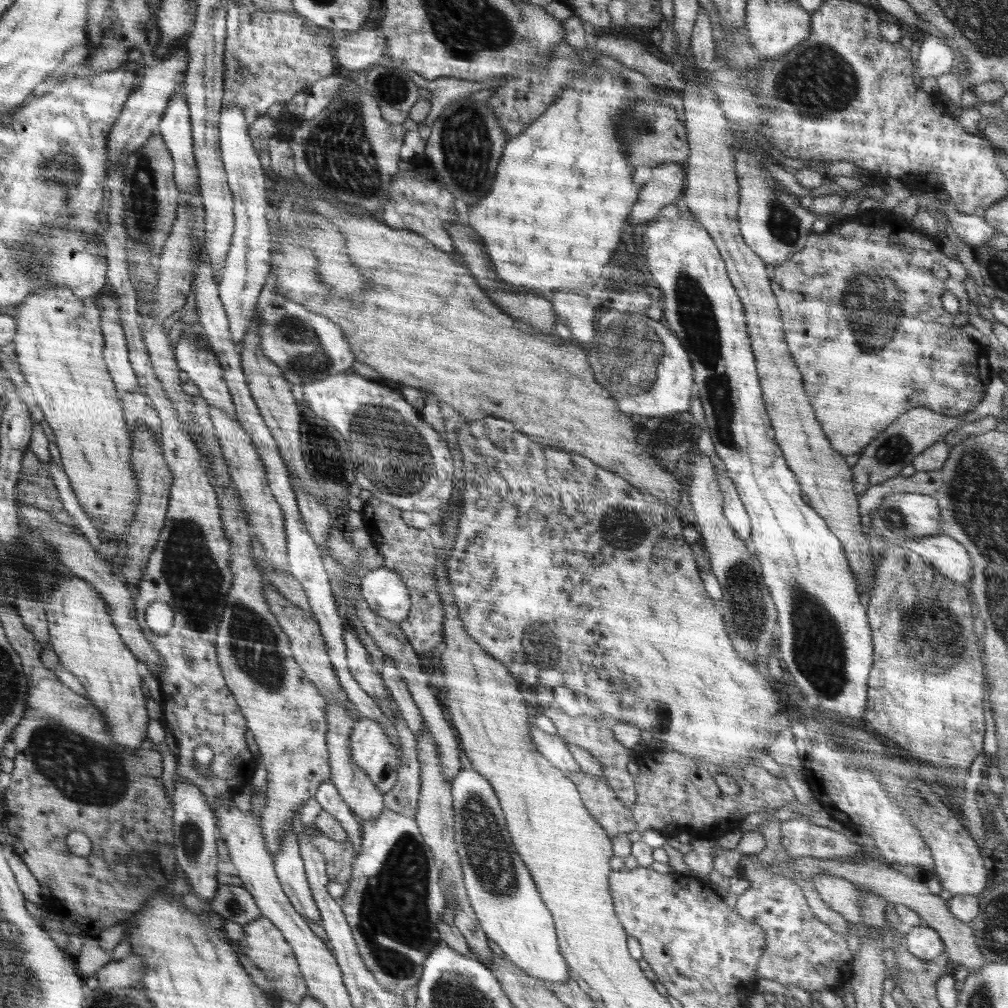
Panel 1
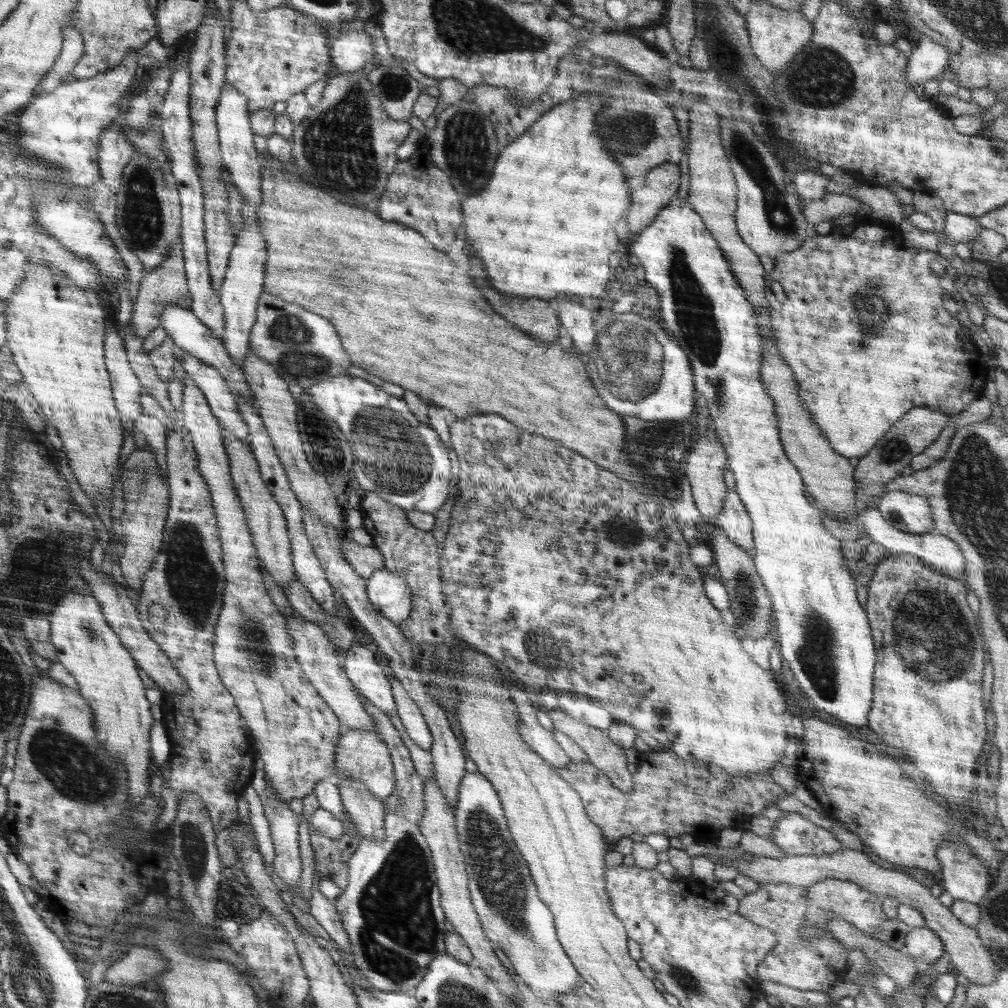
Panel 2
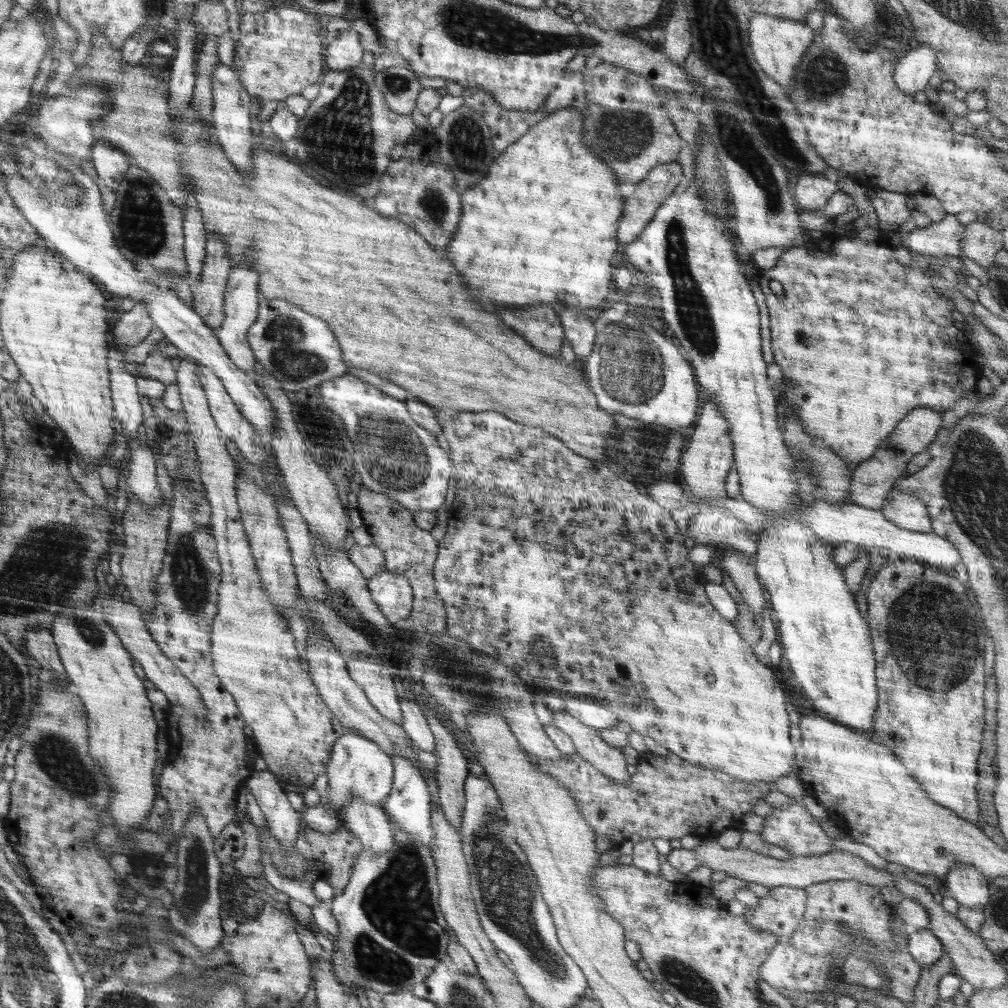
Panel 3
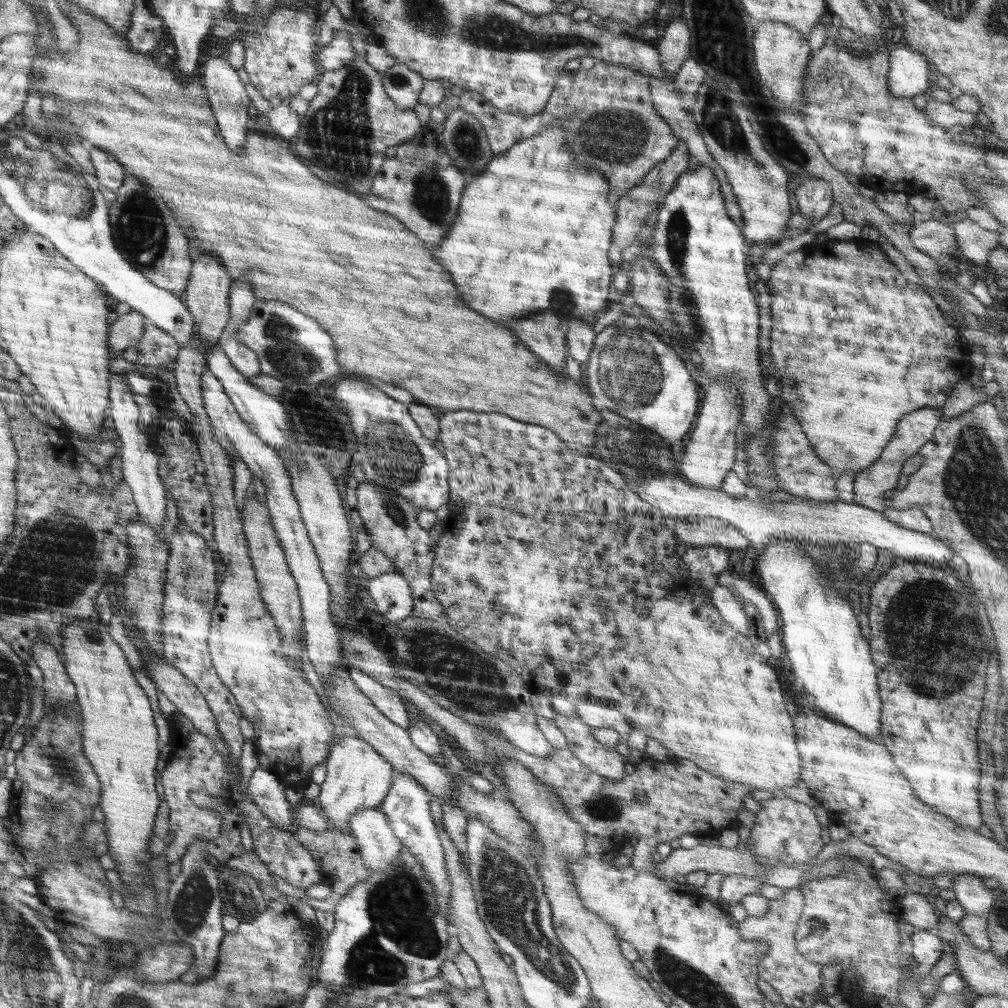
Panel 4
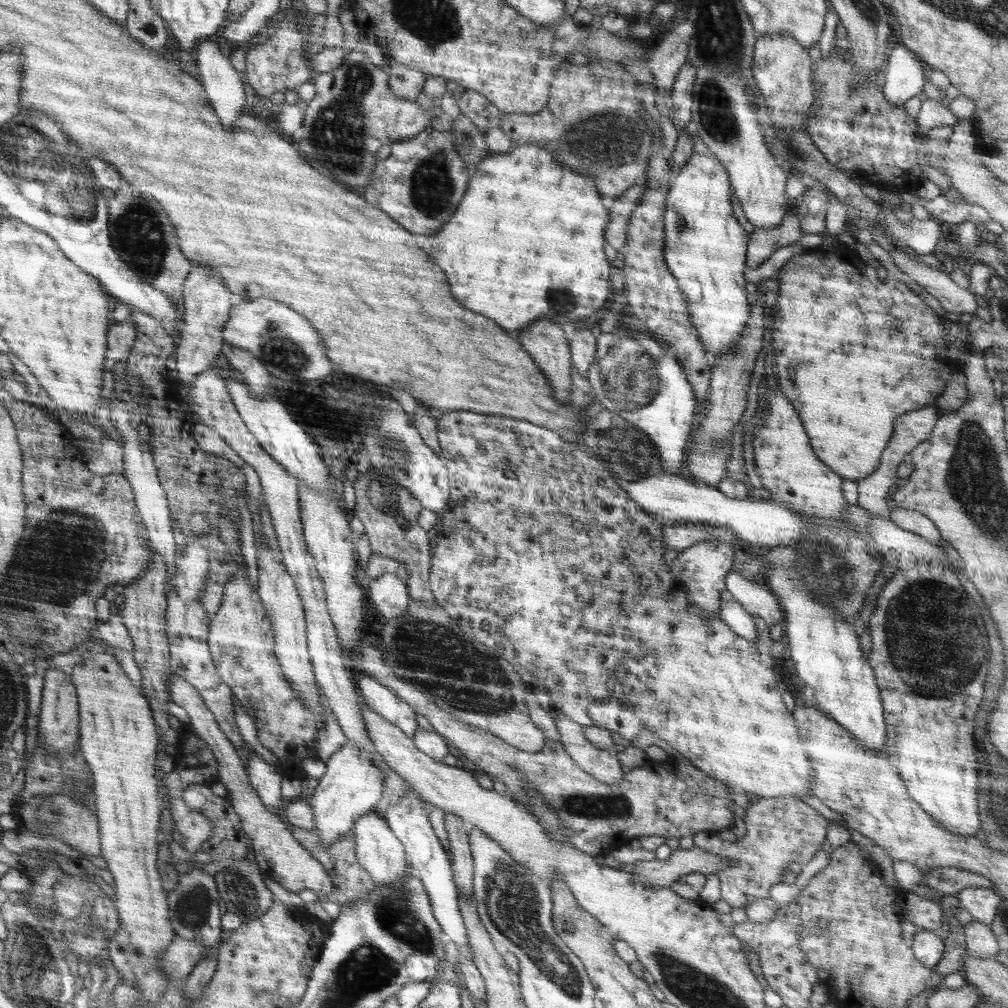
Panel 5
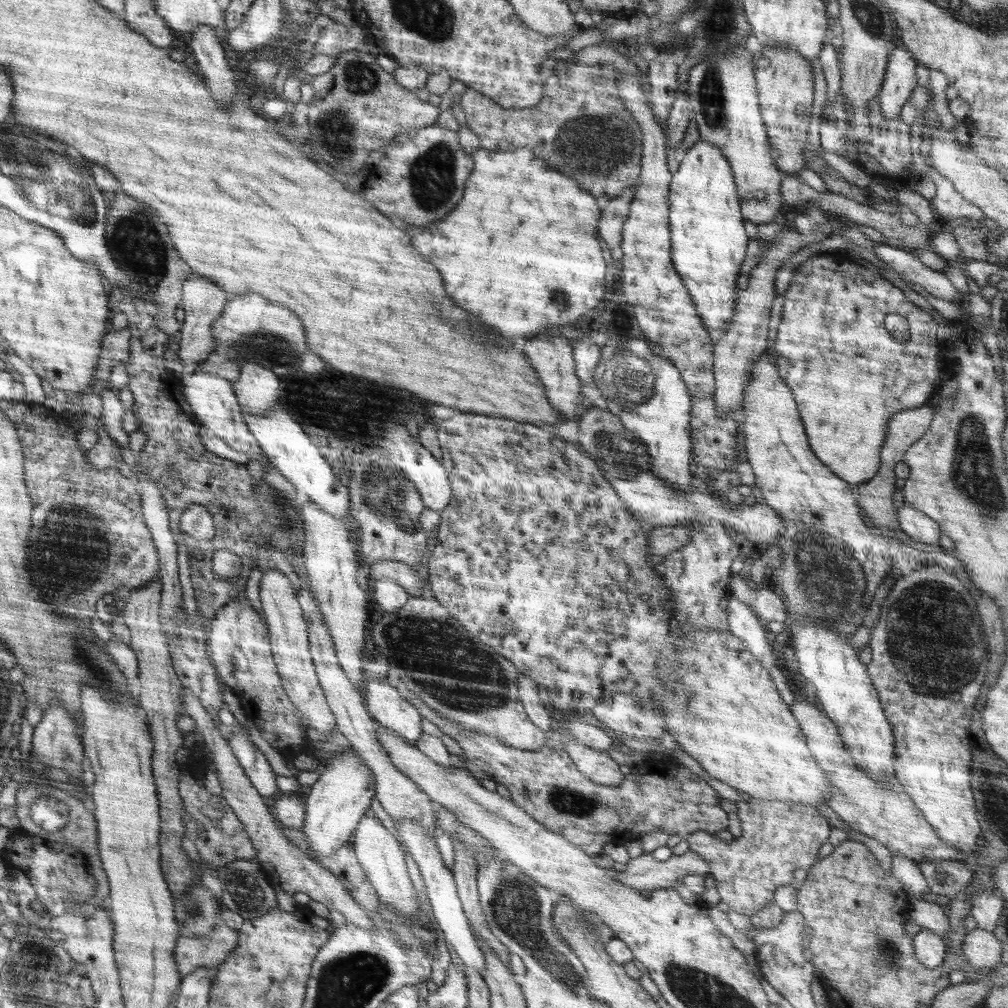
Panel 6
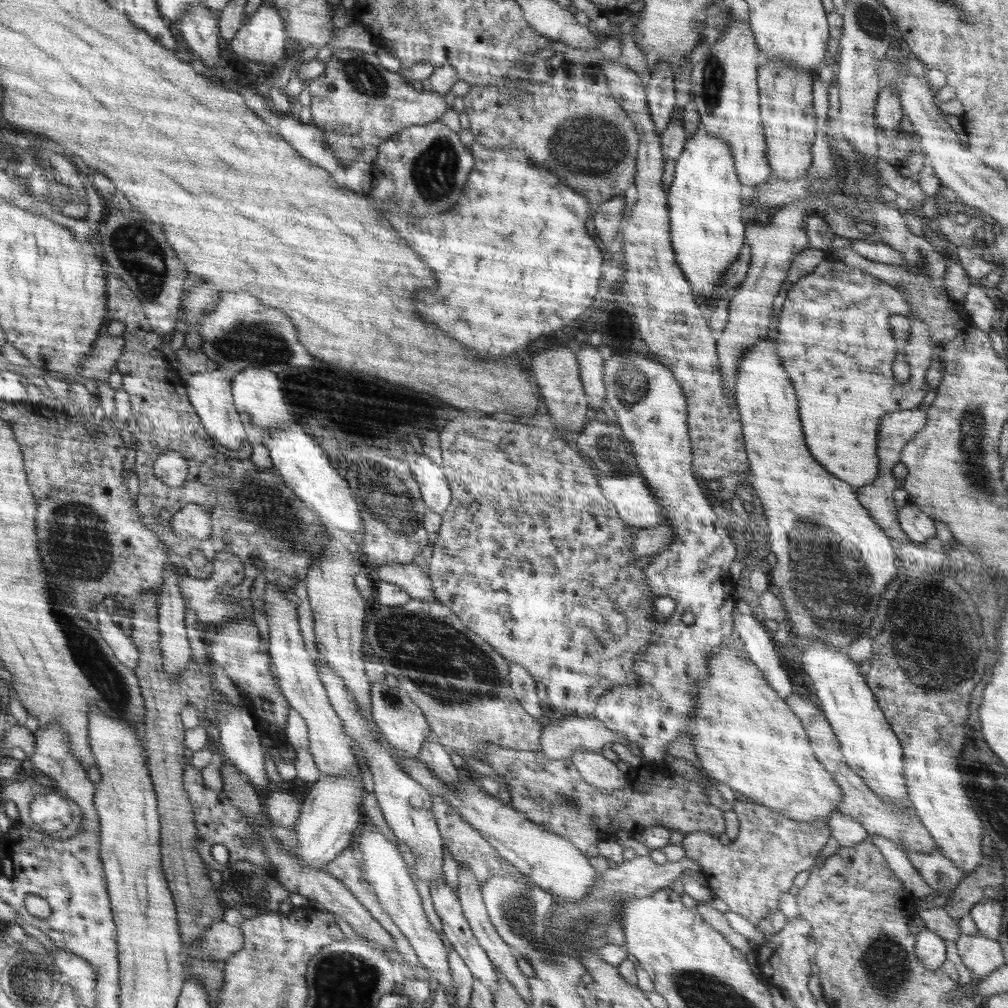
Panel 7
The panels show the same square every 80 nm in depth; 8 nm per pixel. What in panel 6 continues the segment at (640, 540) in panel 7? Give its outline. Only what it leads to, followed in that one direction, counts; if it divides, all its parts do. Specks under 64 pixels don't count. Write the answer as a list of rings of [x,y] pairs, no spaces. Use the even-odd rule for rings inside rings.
[[[685,525],[654,526],[648,528],[647,533],[649,534],[647,545],[652,554],[672,554],[691,541],[691,532]]]

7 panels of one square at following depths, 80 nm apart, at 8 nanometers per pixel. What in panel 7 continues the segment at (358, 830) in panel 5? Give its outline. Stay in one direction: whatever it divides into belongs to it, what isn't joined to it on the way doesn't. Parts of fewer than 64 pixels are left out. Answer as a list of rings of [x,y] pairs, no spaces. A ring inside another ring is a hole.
[[[372,822],[366,823],[361,828],[359,836],[356,837],[356,843],[361,852],[361,870],[377,896],[378,902],[394,921],[394,924],[401,929],[402,934],[408,938],[418,960],[428,970],[430,976],[436,978],[444,986],[448,1004],[453,1007],[457,1003],[455,1002],[457,987],[454,985],[452,971],[449,968],[449,952],[446,951],[439,934],[434,931],[426,919],[424,909],[422,909],[422,900],[398,847],[384,836]]]

